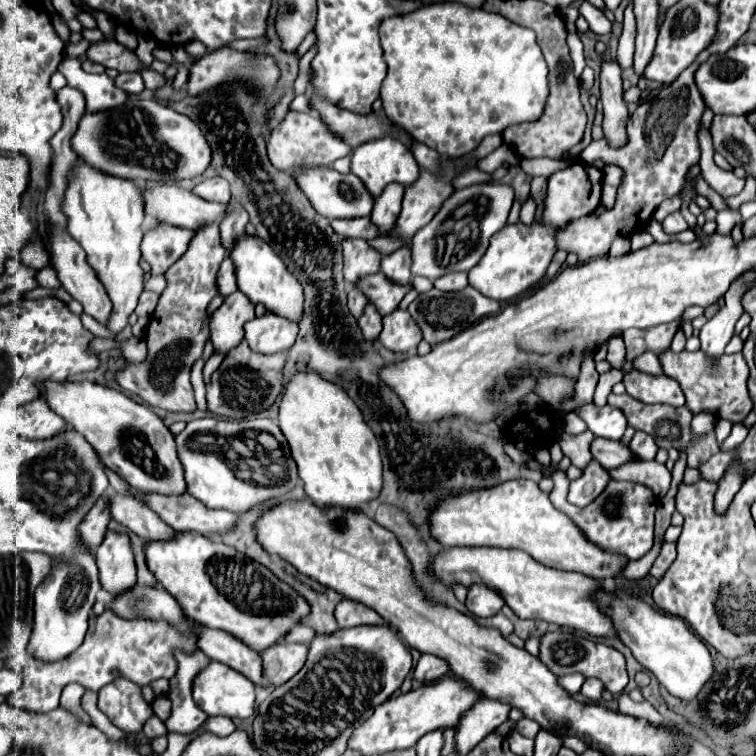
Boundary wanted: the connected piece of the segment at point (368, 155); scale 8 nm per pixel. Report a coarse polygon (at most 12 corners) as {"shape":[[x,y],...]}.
{"shape":[[392,135],[356,147],[350,171],[374,199],[388,183],[420,177],[412,151]]}

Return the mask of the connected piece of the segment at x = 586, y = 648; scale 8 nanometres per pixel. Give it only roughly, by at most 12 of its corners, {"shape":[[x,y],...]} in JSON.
{"shape":[[558,631],[540,639],[554,675],[598,677],[618,697],[626,659],[614,647]]}

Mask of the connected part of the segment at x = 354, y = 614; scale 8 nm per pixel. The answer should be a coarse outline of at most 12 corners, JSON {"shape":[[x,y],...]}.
{"shape":[[352,599],[336,607],[342,629],[358,625],[386,625],[370,607]]}

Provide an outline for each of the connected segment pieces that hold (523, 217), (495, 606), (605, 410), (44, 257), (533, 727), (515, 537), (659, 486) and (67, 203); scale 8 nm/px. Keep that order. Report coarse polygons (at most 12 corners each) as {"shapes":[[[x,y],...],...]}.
{"shapes":[[[528,196],[521,207],[520,221],[527,226],[534,221],[536,204]],[[486,585],[468,589],[466,607],[476,617],[492,617],[504,599]],[[592,403],[576,411],[596,437],[622,439],[628,423],[620,409]],[[30,243],[20,259],[34,269],[50,263],[46,243]],[[528,717],[518,721],[518,731],[524,737],[536,737],[542,729]],[[512,479],[436,503],[444,547],[520,549],[546,567],[610,579],[600,551],[538,483]],[[634,461],[612,469],[612,477],[638,481],[658,497],[668,493],[665,464]],[[76,161],[62,211],[128,325],[144,291],[134,181]]]}

